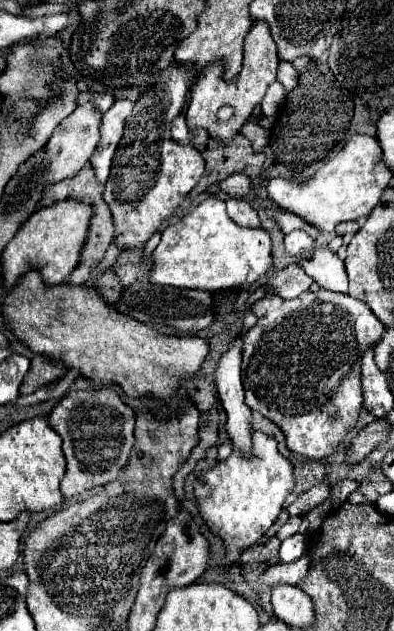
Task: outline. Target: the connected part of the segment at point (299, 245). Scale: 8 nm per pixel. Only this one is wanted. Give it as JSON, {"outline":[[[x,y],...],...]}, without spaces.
{"outline":[[[294,230],[284,236],[284,246],[290,256],[308,258],[316,248],[316,240],[310,234],[306,234],[304,230]]]}

